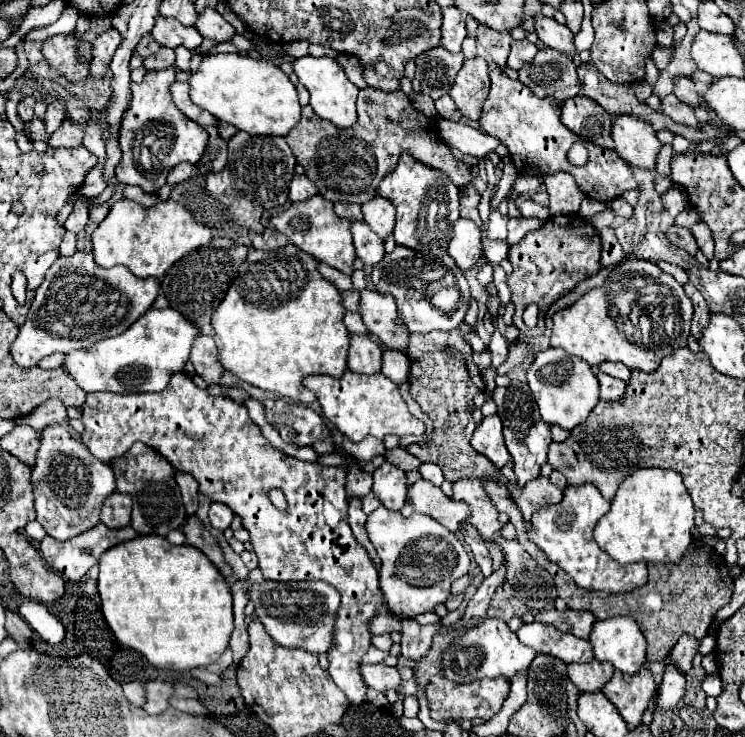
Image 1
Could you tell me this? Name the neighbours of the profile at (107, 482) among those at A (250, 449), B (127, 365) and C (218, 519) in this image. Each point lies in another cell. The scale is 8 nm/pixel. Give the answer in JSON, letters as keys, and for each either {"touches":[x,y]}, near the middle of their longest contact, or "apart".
{"A":{"touches":[90,451]},"B":"apart","C":"apart"}

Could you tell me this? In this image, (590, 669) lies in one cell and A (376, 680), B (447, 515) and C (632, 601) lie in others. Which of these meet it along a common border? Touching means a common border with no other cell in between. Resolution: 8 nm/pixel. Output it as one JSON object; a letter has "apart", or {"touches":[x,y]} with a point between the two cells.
{"A":"apart","B":"apart","C":"apart"}

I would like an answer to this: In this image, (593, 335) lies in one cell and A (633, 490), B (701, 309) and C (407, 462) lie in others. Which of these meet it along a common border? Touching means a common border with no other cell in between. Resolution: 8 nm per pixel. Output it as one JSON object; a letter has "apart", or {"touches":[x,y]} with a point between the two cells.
{"A":"apart","B":{"touches":[693,308]},"C":"apart"}

